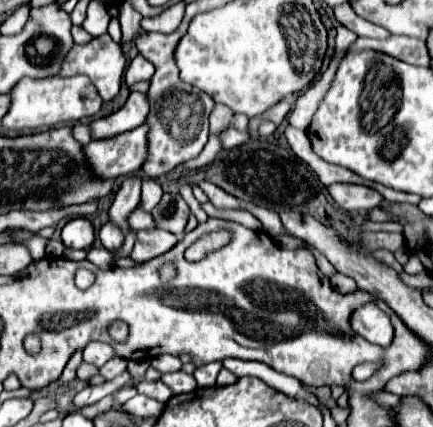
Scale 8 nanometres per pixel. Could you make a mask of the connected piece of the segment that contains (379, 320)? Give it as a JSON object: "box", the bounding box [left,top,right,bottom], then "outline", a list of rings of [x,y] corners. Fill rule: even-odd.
{"box":[349,303,393,347],"outline":[[[365,303],[361,307],[357,307],[349,319],[353,331],[357,335],[361,335],[363,339],[367,339],[369,343],[377,343],[381,347],[389,345],[393,339],[393,325],[389,321],[389,317],[385,317],[385,313],[381,309],[377,309],[377,305],[373,303]]]}

